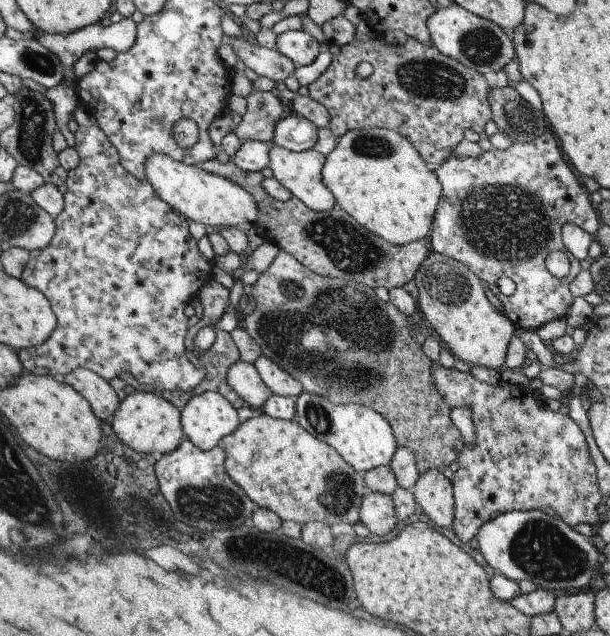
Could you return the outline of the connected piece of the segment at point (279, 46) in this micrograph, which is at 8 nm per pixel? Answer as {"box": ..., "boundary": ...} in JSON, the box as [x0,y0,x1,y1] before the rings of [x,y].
{"box":[276,30,320,68],"boundary":[[[289,30],[277,35],[276,49],[291,60],[296,68],[315,62],[320,54],[319,46],[313,36],[301,30]]]}

